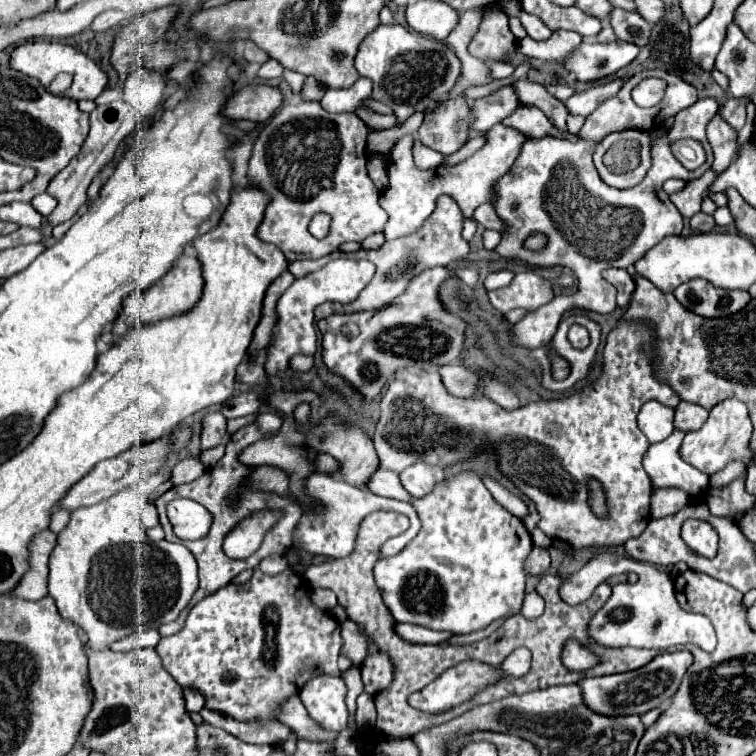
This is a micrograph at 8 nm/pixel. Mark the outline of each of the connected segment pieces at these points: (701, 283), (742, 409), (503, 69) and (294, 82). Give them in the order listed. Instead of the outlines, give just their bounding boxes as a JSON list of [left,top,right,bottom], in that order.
[[672,280,752,318],[680,398,752,474],[488,62,514,80],[284,70,306,96]]

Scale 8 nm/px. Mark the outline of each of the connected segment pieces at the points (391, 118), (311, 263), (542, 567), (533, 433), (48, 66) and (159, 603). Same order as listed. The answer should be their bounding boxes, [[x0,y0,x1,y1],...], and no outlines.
[[355,107,398,129],[288,252,346,278],[526,546,550,576],[374,322,680,550],[10,40,108,100],[48,474,198,650]]

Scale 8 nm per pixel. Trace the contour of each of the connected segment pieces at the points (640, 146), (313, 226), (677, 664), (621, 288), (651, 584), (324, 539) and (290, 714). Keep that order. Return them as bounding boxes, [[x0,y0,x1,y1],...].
[[594,130,650,188],[308,212,332,238],[578,650,694,716],[605,268,634,306],[590,562,714,650],[294,472,420,558],[280,696,326,740]]

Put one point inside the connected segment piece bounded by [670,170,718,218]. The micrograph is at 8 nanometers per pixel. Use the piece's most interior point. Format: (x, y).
(687, 201)

